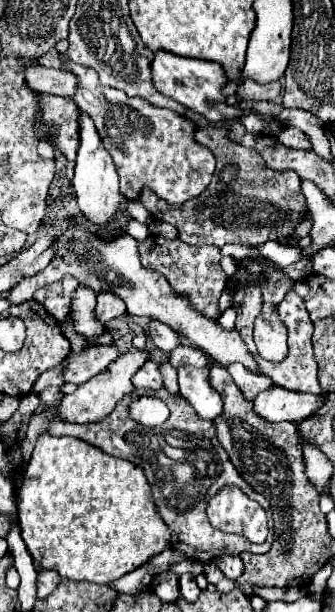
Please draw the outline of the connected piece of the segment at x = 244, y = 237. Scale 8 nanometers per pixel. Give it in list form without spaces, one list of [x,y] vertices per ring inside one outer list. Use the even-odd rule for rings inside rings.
[[[201,127],[197,131],[197,139],[205,145],[217,159],[217,173],[199,199],[185,201],[181,205],[169,205],[161,201],[155,193],[143,191],[141,203],[149,211],[155,221],[171,223],[179,229],[179,239],[191,245],[217,245],[223,247],[225,243],[247,243],[247,245],[261,245],[267,241],[281,241],[289,239],[299,221],[303,221],[307,205],[301,191],[301,181],[297,173],[273,171],[263,165],[259,153],[247,149],[239,143],[231,143],[225,133],[225,127]],[[225,165],[235,165],[237,179],[221,181],[219,173]],[[197,205],[203,205],[203,211],[197,211]]]

